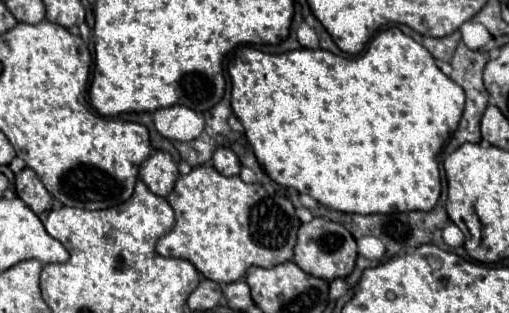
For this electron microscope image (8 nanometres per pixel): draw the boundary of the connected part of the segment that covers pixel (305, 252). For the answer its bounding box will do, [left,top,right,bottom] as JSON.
[294,218,356,280]

